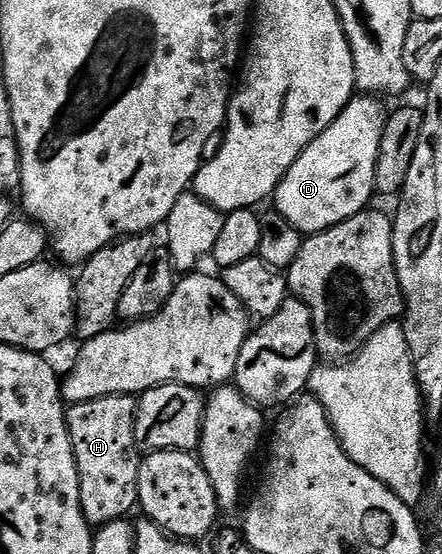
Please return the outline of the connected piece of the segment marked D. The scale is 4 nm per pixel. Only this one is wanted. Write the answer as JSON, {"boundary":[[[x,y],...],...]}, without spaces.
{"boundary":[[[376,97],[353,98],[347,109],[290,165],[286,177],[276,187],[275,210],[305,236],[354,217],[374,199],[374,169],[386,118],[380,103],[383,102]]]}

